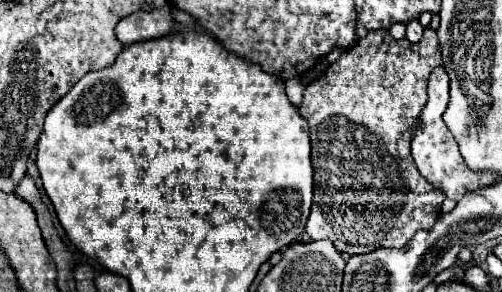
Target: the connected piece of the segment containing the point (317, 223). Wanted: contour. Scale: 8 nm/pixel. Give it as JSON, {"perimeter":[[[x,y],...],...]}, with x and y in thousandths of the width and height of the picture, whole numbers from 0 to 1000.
{"perimeter":[[[849,92],[845,99],[845,120],[833,147],[809,147],[809,134],[797,134],[789,140],[773,106],[737,106],[729,127],[721,127],[713,140],[709,161],[701,161],[697,175],[685,175],[677,188],[673,209],[665,209],[653,243],[645,250],[645,264],[629,271],[625,284],[618,284],[610,298],[610,318],[606,318],[606,346],[602,360],[594,366],[598,394],[618,421],[618,476],[622,476],[622,572],[625,572],[625,702],[622,702],[622,729],[618,729],[618,750],[614,750],[614,771],[610,771],[610,798],[618,805],[618,818],[661,818],[665,839],[693,866],[693,873],[713,873],[713,866],[737,866],[737,860],[749,860],[749,853],[761,853],[761,846],[805,846],[829,791],[837,784],[857,784],[873,736],[876,736],[876,716],[880,716],[880,688],[888,682],[888,668],[869,647],[861,627],[853,627],[829,579],[825,551],[821,551],[821,531],[817,531],[817,476],[821,476],[821,455],[825,455],[825,428],[829,428],[829,408],[841,380],[841,366],[849,360],[849,291],[853,291],[853,257],[865,229],[873,229],[880,209],[876,209],[876,147],[873,147],[873,120],[865,99]]]}

